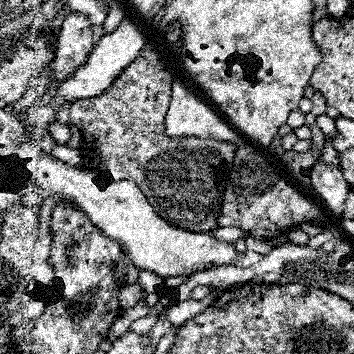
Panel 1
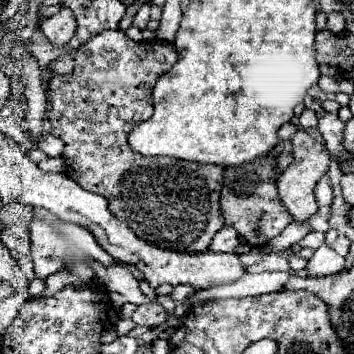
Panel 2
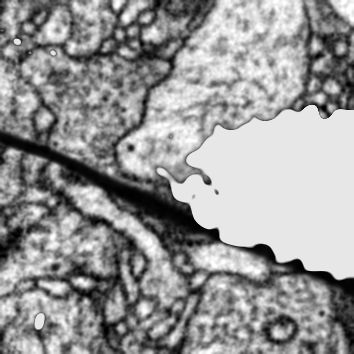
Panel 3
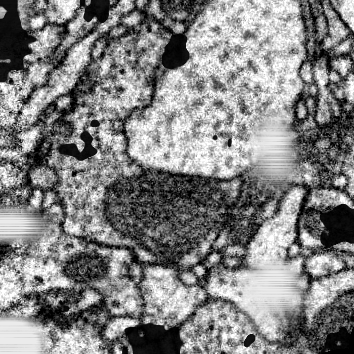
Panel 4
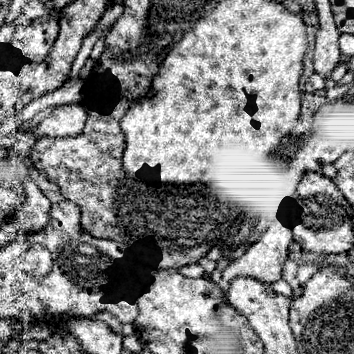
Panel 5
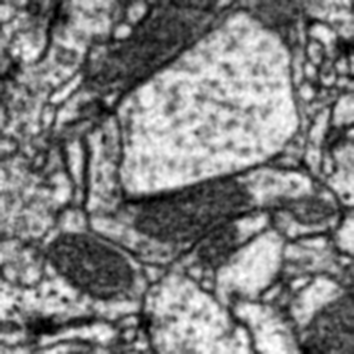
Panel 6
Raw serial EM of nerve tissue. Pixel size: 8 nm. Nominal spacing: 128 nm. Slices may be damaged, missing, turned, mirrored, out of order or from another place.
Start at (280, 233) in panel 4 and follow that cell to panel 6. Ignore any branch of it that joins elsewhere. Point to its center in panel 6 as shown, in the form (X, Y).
(251, 270)

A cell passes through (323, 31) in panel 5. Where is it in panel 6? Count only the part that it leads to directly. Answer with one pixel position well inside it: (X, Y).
(314, 50)

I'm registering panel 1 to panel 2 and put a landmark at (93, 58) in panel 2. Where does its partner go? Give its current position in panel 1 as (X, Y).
(114, 43)

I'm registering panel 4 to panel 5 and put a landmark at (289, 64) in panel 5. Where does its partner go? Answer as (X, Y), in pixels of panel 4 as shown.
(284, 64)

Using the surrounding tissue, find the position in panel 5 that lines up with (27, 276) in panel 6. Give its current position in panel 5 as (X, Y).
(29, 273)

